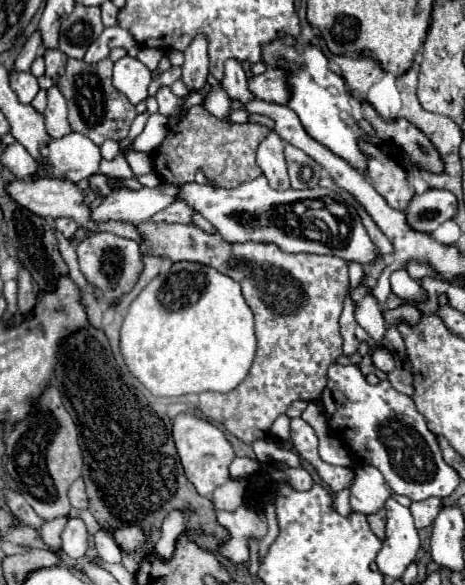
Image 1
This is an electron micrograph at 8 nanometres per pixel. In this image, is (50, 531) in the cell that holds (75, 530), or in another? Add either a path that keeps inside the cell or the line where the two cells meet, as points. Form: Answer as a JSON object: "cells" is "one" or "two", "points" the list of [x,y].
{"cells":"two","points":[[62,549],[61,534],[62,531],[65,530],[66,523],[68,522],[68,517]]}

